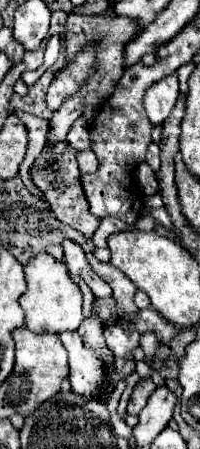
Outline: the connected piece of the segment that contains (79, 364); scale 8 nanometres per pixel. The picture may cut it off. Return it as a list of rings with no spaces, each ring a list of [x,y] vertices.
[[[66,331],[58,337],[68,351],[68,361],[70,361],[68,381],[72,385],[72,391],[76,395],[86,397],[88,401],[106,393],[106,385],[110,381],[110,369],[104,365],[98,353],[86,347],[76,331],[74,333]]]

